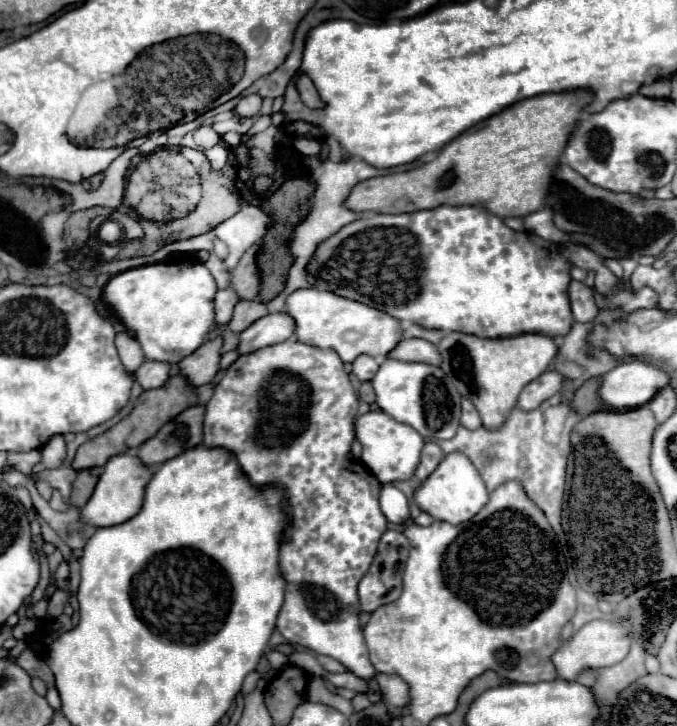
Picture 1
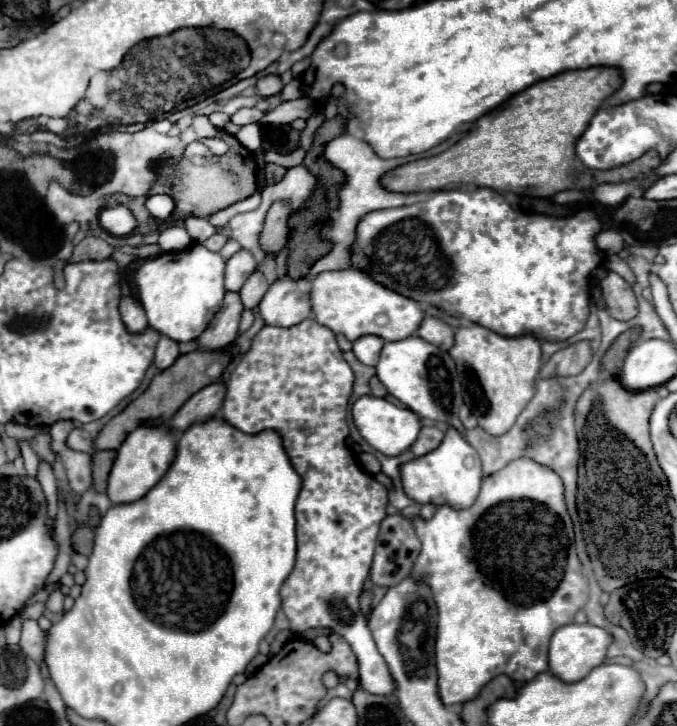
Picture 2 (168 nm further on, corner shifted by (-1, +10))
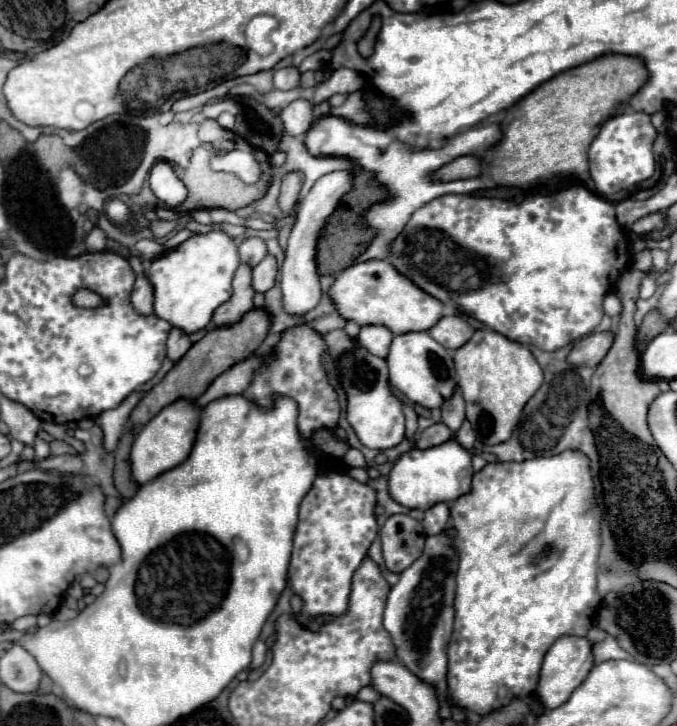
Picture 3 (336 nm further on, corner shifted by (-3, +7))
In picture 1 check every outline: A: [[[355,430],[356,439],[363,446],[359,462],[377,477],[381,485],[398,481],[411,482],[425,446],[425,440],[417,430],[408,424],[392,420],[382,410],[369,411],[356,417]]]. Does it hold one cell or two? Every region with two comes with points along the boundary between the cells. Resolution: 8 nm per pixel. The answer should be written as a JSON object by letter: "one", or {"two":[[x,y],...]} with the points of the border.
{"A":"one"}

